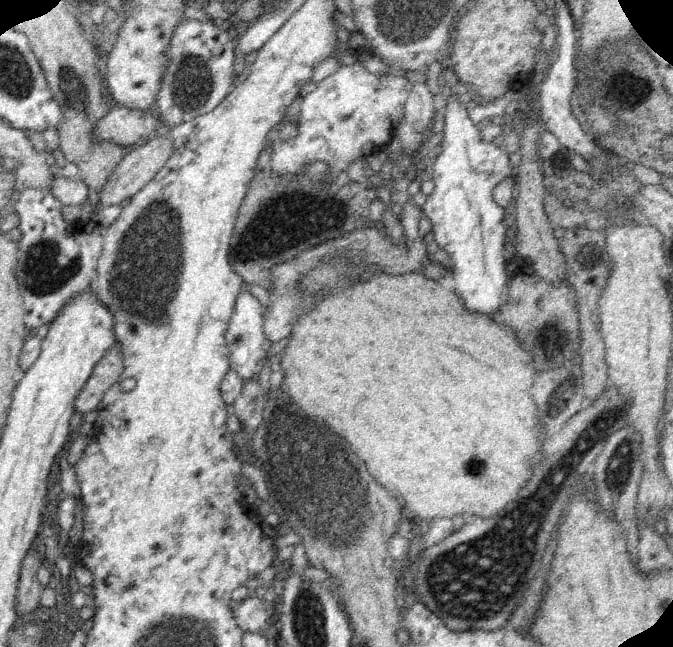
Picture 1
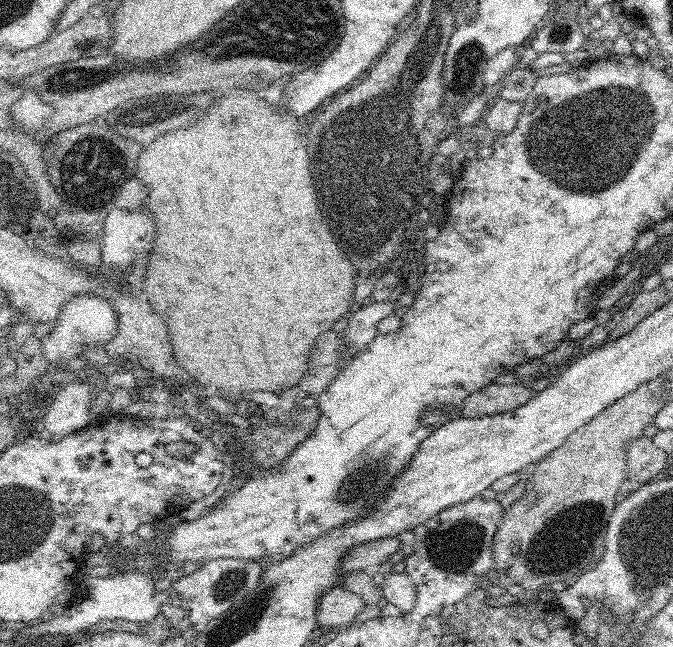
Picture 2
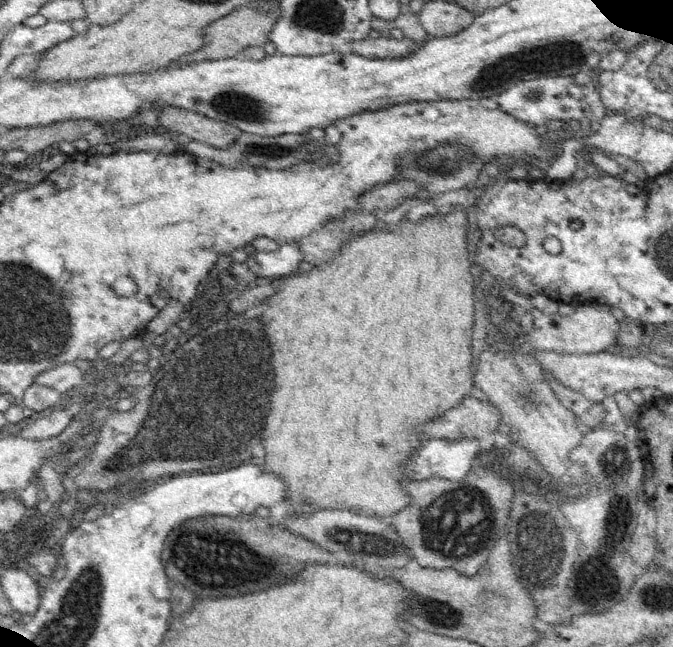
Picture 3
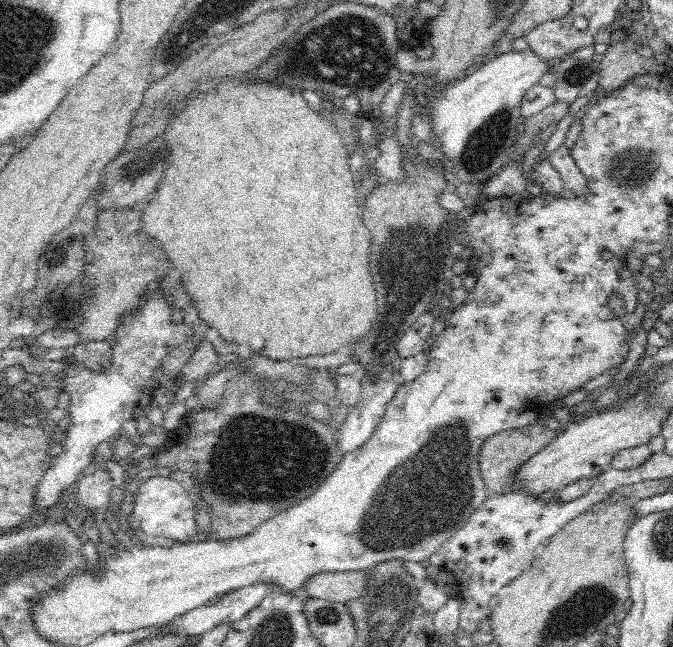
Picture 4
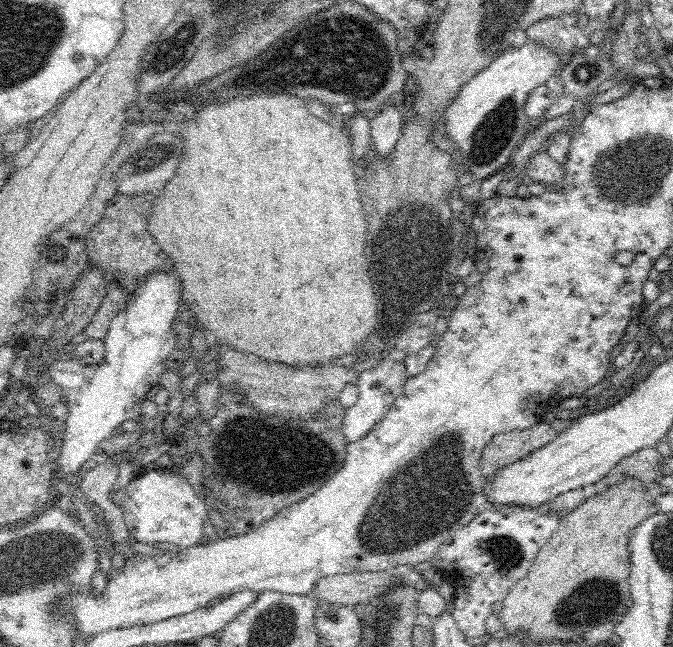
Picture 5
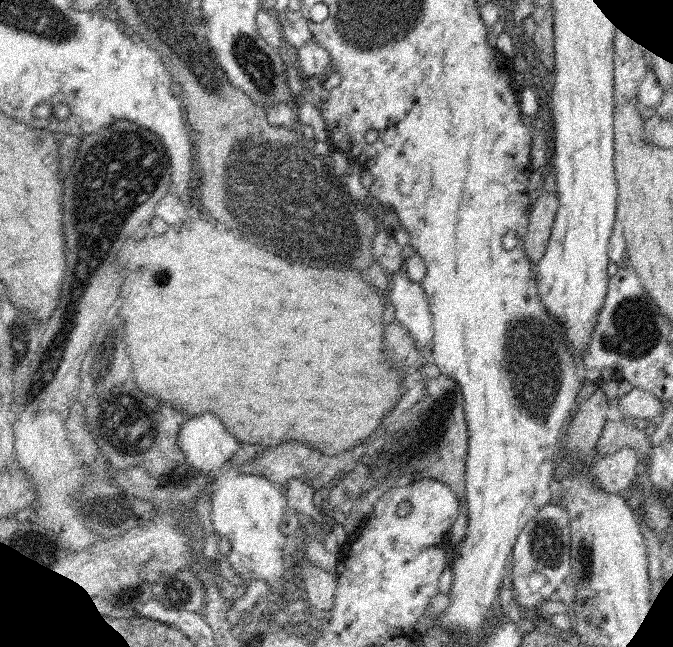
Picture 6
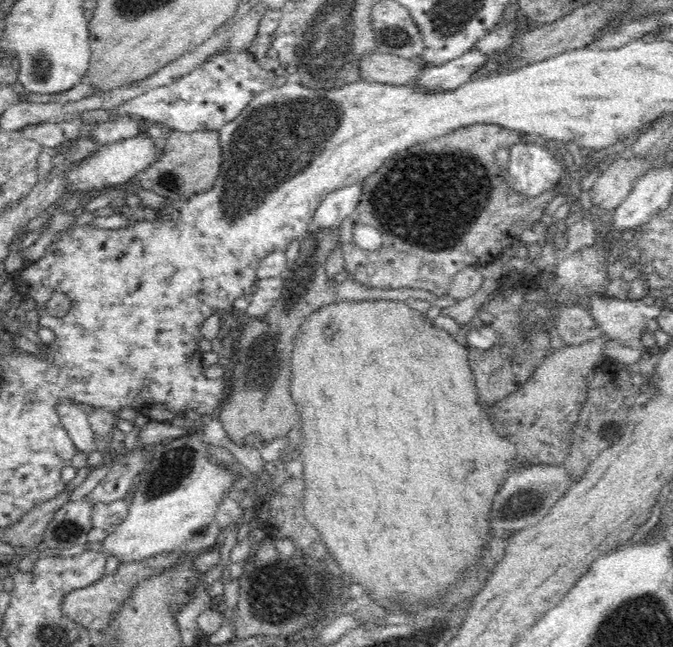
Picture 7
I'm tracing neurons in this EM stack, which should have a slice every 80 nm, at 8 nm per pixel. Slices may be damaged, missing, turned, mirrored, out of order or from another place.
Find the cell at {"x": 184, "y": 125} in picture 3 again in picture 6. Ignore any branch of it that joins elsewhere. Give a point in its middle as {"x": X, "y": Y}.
{"x": 543, "y": 212}

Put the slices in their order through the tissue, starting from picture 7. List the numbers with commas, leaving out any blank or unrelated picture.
7, 4, 5, 1, 6, 2, 3

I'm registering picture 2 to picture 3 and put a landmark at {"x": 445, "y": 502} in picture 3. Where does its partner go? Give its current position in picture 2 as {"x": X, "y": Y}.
{"x": 112, "y": 184}

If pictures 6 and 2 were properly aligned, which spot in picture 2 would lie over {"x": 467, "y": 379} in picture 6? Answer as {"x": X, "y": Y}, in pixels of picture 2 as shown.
{"x": 320, "y": 429}

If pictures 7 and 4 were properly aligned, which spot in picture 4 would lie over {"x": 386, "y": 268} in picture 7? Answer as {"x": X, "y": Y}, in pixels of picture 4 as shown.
{"x": 296, "y": 386}

